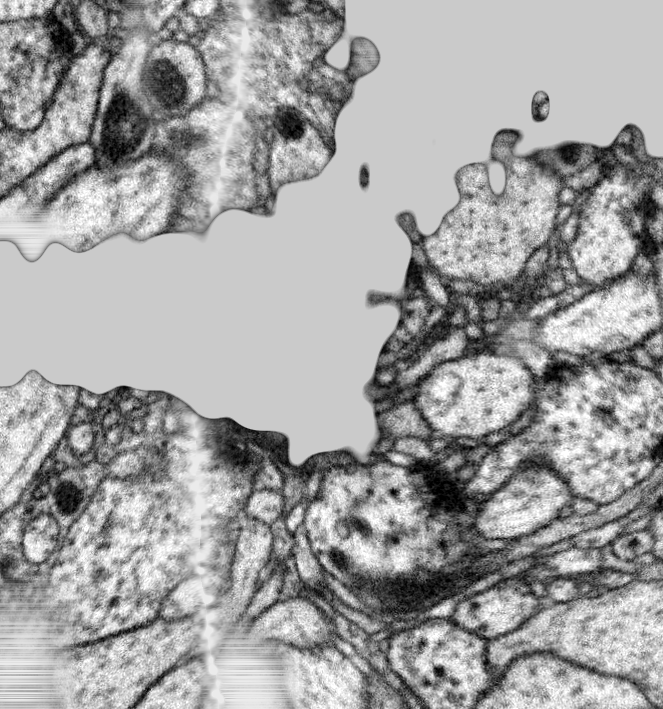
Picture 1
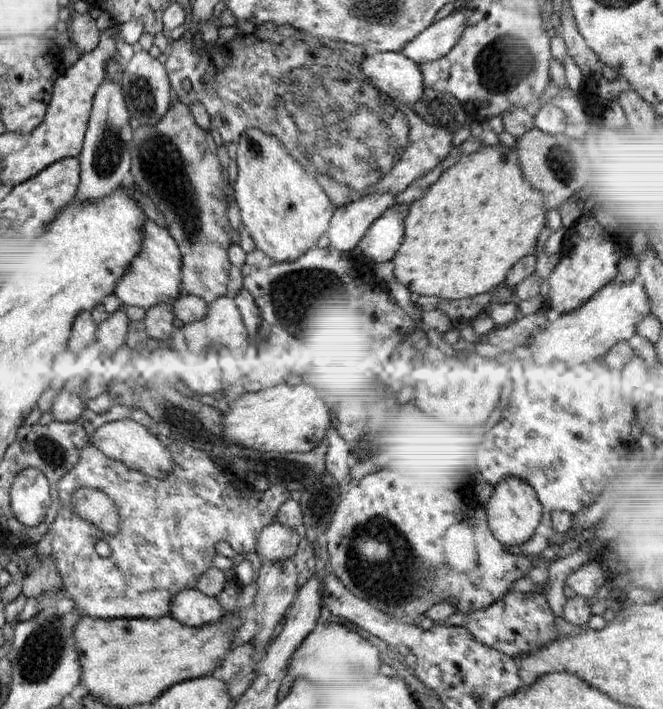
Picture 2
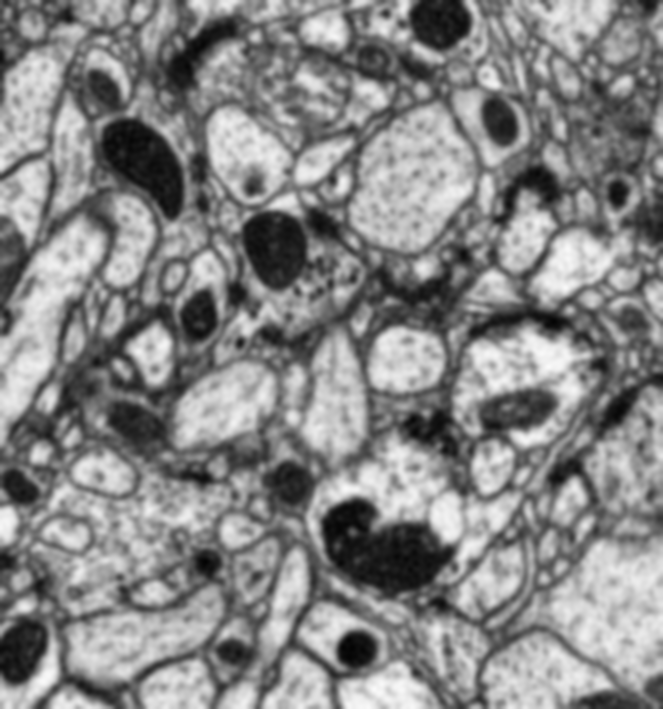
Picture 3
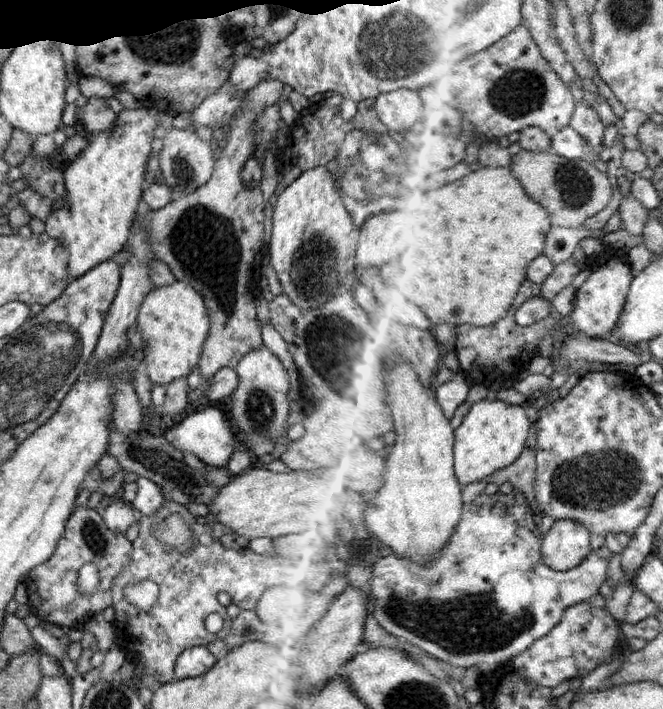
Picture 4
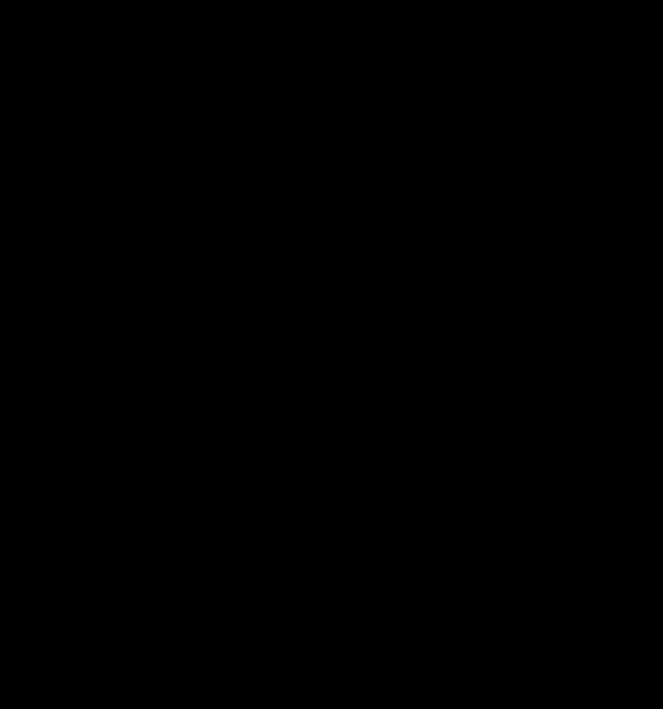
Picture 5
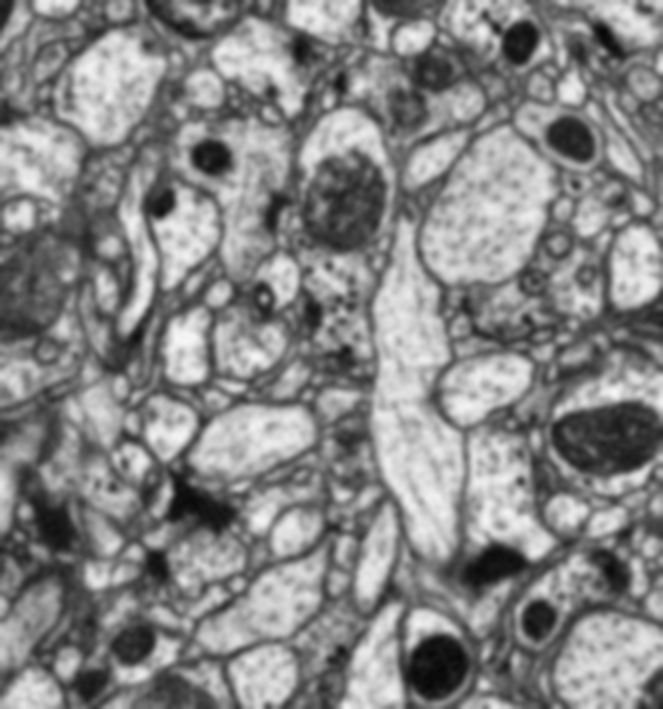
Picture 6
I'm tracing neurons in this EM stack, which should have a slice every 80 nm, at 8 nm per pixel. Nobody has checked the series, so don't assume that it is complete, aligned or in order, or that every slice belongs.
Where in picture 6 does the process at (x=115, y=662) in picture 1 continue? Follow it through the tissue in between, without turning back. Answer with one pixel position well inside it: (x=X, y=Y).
(x=285, y=596)

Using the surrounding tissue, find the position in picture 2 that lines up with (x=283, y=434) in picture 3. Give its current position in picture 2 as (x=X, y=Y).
(x=325, y=453)

